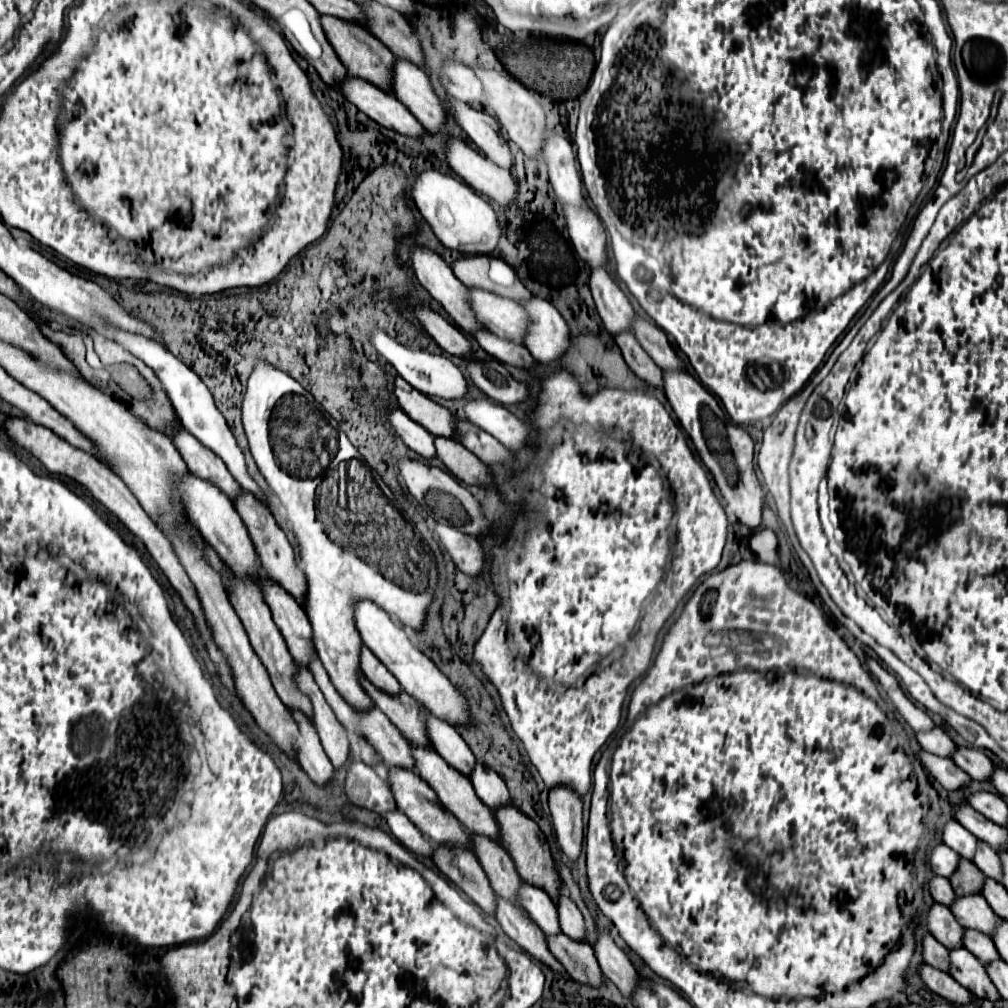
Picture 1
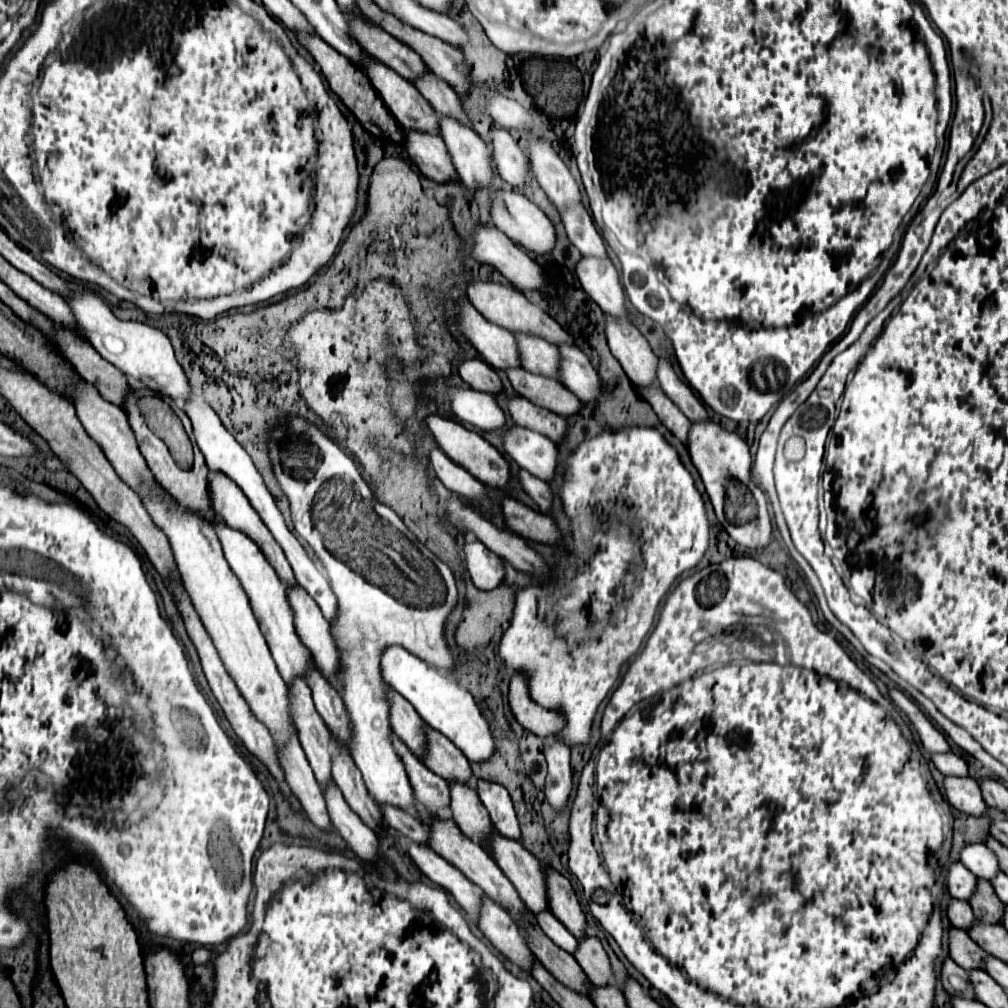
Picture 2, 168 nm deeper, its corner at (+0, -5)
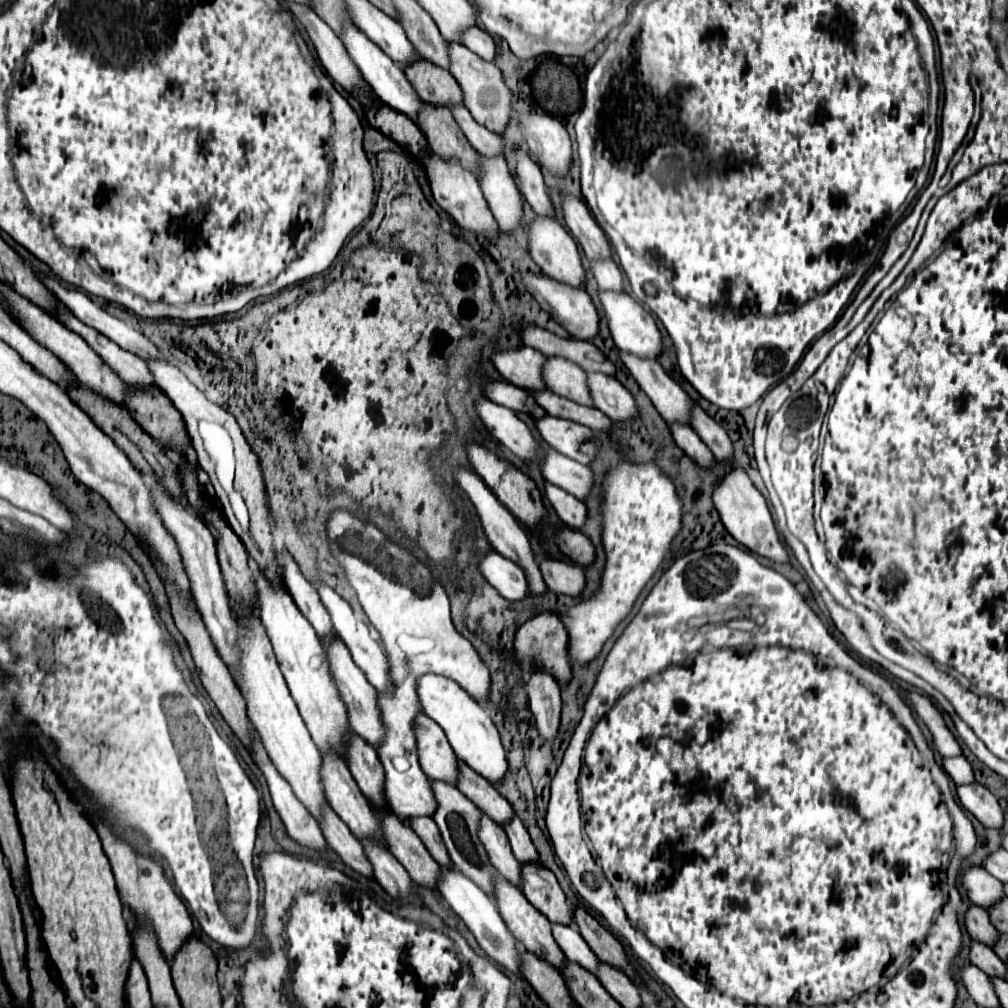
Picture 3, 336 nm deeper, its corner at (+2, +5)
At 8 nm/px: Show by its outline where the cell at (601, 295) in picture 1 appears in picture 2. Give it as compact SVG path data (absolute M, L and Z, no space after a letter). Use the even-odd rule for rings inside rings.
M607 318L607 340L611 354L619 360L625 374L637 388L657 386L657 356L651 352L649 342L641 332L629 324Z

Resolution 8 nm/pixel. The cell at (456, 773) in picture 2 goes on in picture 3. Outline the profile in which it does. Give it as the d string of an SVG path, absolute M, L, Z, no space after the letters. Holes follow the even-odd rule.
M457 762L457 788L473 800L473 804L489 814L495 822L503 824L513 816L511 804L495 790L493 784L487 784L483 776L479 776L473 768L469 768L465 762Z

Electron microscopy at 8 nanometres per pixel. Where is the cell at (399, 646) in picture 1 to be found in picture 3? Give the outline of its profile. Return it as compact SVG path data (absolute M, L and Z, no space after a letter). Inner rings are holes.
M425 674L417 680L417 696L423 706L423 712L433 718L449 738L449 744L459 760L469 764L475 772L487 778L491 784L497 784L507 772L507 758L505 750L499 740L499 732L493 720L485 714L483 706L475 702L455 680L439 676L439 674Z

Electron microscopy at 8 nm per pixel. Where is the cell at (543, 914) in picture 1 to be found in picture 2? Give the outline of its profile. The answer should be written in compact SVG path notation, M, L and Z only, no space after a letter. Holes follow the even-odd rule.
M541 912L537 916L537 924L541 926L541 930L565 952L575 954L577 950L577 938L573 934L569 934L569 930L551 914L551 912Z

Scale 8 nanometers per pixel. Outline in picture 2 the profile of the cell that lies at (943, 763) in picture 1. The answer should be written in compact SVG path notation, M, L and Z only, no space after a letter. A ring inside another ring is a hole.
M945 778L945 792L949 804L959 812L969 816L983 816L987 812L981 788L973 778Z

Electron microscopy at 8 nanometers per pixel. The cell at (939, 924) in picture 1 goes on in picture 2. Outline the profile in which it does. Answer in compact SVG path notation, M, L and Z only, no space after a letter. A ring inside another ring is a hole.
M951 928L949 930L949 956L965 970L985 968L987 952L981 950L965 930Z

